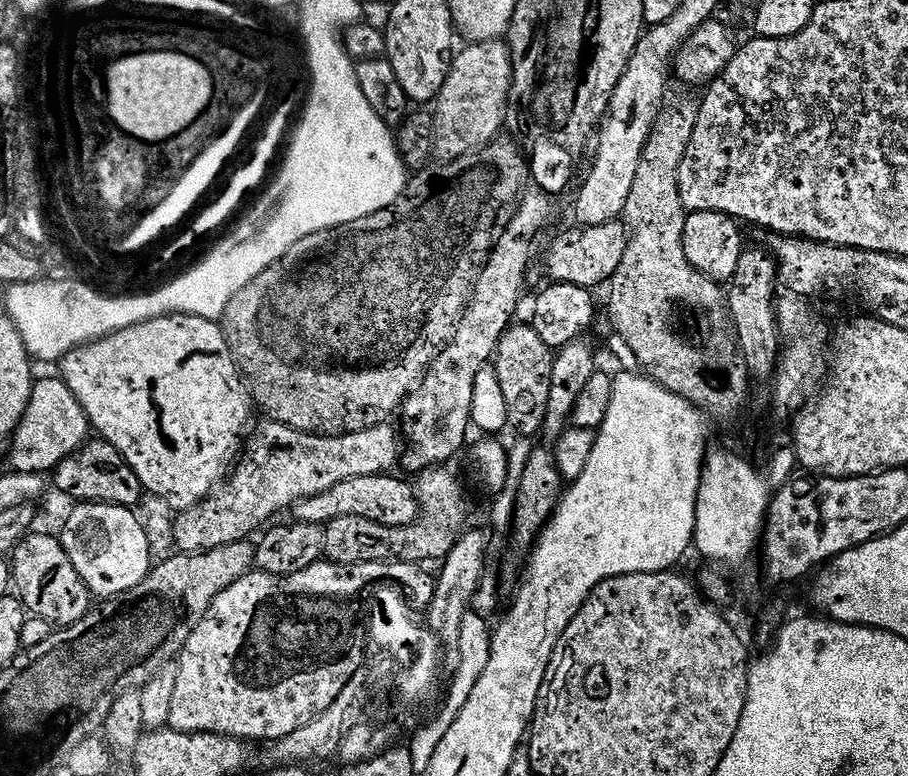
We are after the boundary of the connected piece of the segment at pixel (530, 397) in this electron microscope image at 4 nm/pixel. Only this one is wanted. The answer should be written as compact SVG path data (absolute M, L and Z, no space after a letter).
M535 327L530 328L512 328L503 333L496 346L495 355L500 358L499 377L502 394L505 396L507 404L507 425L518 430L526 438L532 438L538 430L542 430L546 420L546 408L549 402L550 390L552 386L553 362L555 353L553 349L548 348L546 342L540 337L540 333Z

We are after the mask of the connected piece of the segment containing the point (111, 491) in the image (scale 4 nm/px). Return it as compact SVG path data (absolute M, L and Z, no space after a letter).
M99 438L89 439L61 461L54 469L54 476L54 487L64 490L69 501L81 504L113 504L135 509L146 492L140 476L124 460L124 455L110 441Z

